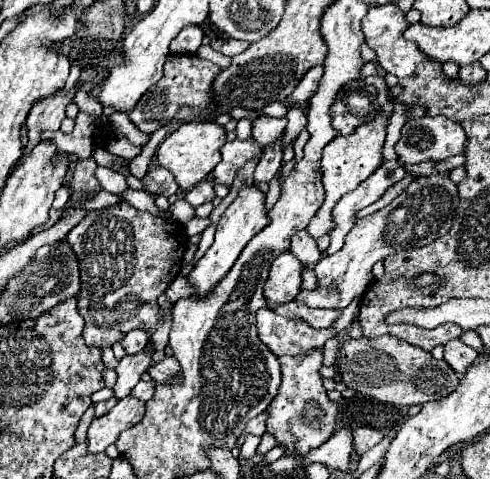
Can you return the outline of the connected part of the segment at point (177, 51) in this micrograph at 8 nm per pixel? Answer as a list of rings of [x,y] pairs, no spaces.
[[[189,25],[185,29],[181,29],[181,33],[177,35],[177,39],[173,39],[171,43],[171,53],[173,55],[187,55],[187,53],[195,53],[201,45],[203,39],[203,31],[197,25]]]

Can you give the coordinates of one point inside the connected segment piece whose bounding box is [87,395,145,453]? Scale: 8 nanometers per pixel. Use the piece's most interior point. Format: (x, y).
(104, 430)

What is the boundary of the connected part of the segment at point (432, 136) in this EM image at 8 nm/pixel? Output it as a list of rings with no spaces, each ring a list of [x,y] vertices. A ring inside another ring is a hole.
[[[421,117],[407,121],[399,143],[395,145],[399,159],[405,163],[443,161],[465,151],[467,135],[459,123],[441,117]]]

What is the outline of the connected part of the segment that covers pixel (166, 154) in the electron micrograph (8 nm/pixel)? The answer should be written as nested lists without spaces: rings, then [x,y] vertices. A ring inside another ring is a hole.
[[[189,121],[189,123],[181,123],[179,129],[175,129],[157,149],[157,163],[165,169],[169,169],[175,179],[177,185],[181,189],[191,189],[195,187],[199,181],[203,181],[213,169],[215,165],[221,161],[221,145],[227,141],[227,131],[225,127],[217,125],[215,121]]]

